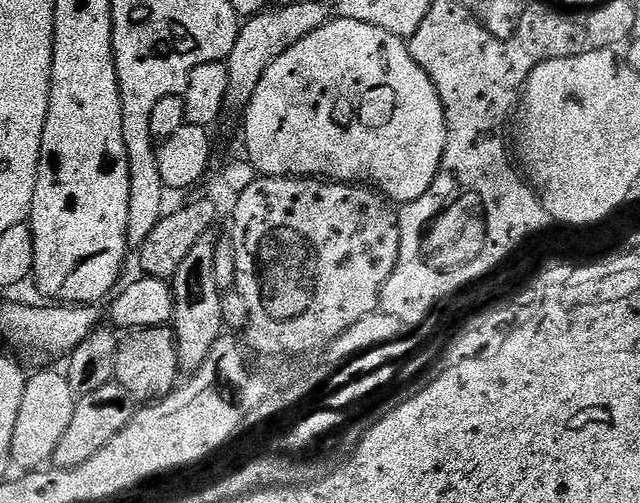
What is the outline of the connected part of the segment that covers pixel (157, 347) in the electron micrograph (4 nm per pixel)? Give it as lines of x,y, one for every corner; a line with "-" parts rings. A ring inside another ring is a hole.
159,325
150,329
137,329
128,332
120,340
115,381
123,385
136,402
147,403
169,396
180,380
179,373
179,340
174,328

